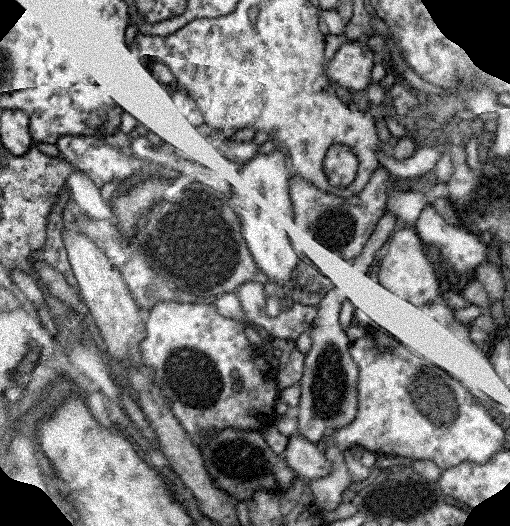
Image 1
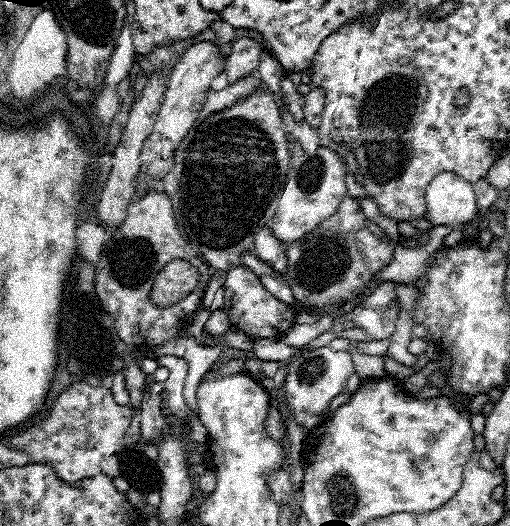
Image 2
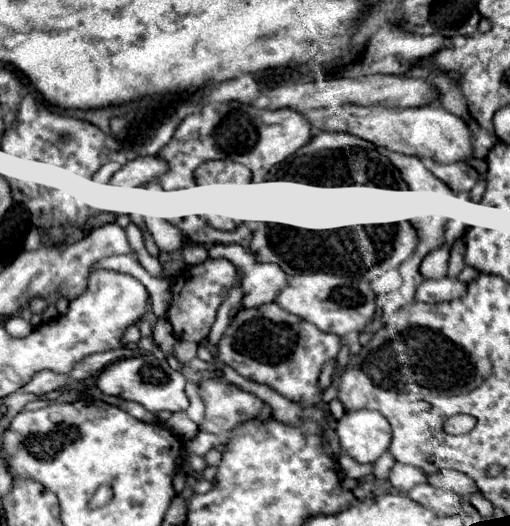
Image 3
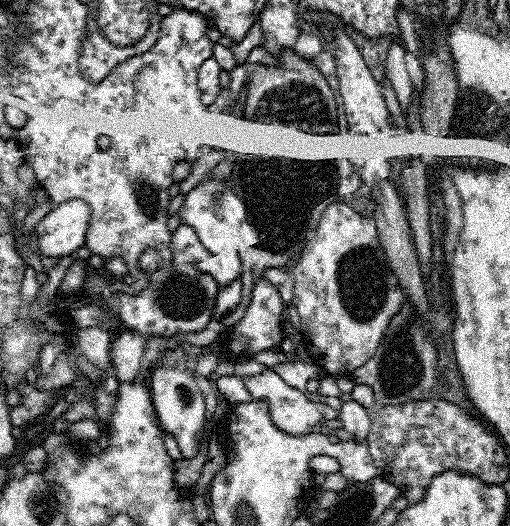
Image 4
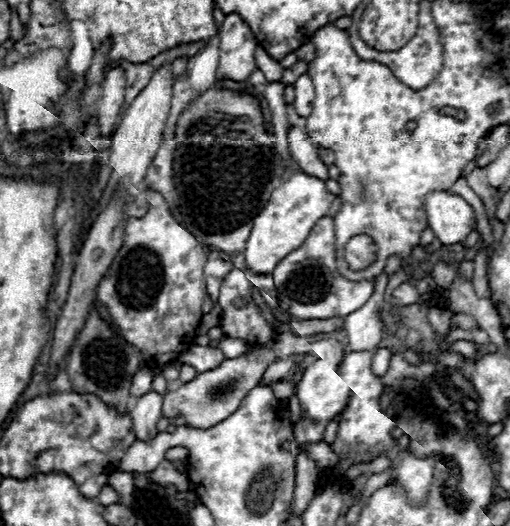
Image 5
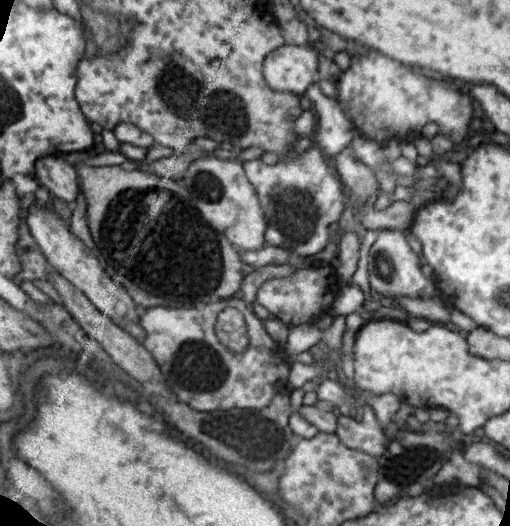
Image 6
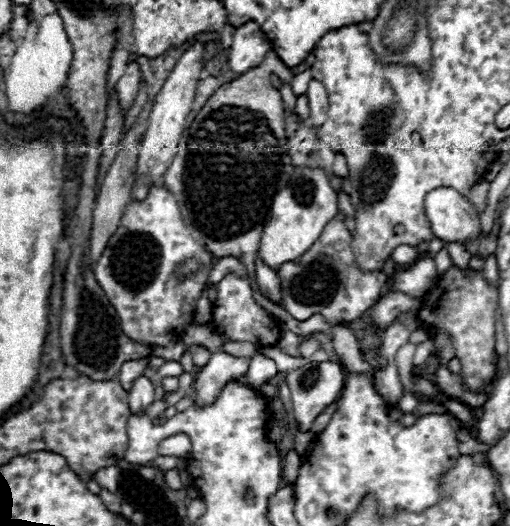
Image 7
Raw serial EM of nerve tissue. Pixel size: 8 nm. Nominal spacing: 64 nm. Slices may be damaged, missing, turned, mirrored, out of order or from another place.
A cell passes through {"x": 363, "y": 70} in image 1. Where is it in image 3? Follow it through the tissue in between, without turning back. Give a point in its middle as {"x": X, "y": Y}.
{"x": 365, "y": 436}

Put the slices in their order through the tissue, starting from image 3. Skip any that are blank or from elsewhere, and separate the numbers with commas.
3, 2, 6, 7, 4, 5, 1

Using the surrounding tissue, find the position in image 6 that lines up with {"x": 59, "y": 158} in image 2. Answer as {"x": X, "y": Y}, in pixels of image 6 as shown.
{"x": 70, "y": 385}

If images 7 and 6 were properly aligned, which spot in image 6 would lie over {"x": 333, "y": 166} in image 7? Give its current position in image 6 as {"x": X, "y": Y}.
{"x": 200, "y": 151}

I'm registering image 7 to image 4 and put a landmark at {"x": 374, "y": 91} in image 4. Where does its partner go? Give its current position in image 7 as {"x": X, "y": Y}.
{"x": 149, "y": 112}

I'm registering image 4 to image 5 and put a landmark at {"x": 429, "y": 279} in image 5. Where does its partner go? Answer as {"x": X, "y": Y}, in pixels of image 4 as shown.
{"x": 81, "y": 293}

